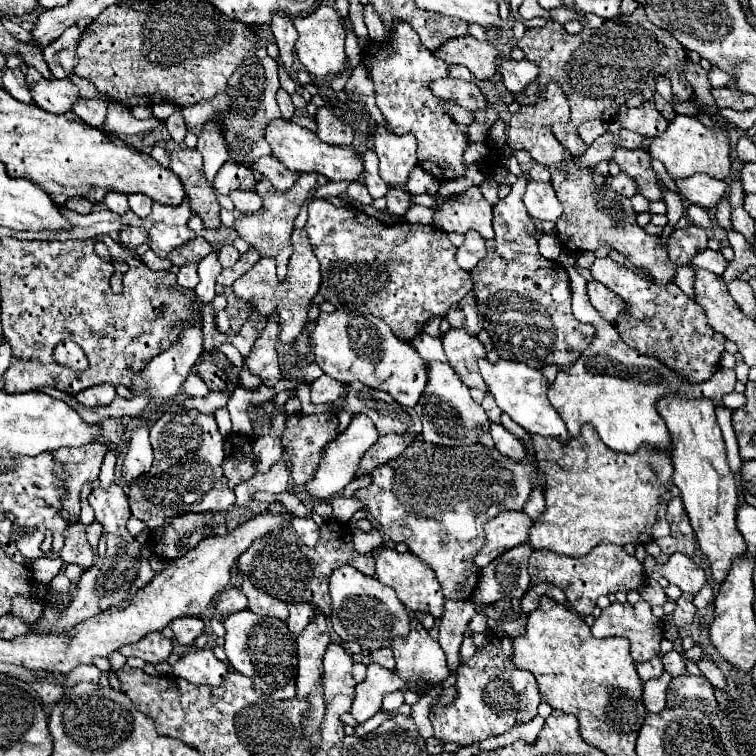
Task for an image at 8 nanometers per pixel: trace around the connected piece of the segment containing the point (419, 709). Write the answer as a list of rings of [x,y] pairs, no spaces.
[[[451,672],[452,675],[447,677],[441,686],[433,688],[433,692],[420,696],[417,703],[411,706],[411,716],[419,730],[421,736],[425,739],[434,735],[432,723],[429,719],[430,709],[432,702],[437,698],[439,693],[442,693],[445,687],[449,687],[455,684],[456,675],[455,672]]]

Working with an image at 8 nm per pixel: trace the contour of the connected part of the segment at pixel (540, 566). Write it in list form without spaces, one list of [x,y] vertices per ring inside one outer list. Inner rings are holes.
[[[609,542],[597,544],[597,548],[593,548],[587,556],[581,556],[581,558],[559,556],[549,550],[533,550],[529,556],[529,576],[533,586],[547,582],[561,588],[563,594],[567,596],[567,602],[573,606],[573,610],[579,616],[589,616],[599,596],[631,592],[645,582],[643,566],[637,562],[637,558],[625,554],[621,546],[615,546]]]

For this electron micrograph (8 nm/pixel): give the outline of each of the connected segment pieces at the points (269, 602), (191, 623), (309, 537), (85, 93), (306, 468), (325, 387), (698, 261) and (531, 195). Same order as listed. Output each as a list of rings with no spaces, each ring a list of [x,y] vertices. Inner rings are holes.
[[[243,580],[241,590],[245,592],[245,596],[249,600],[247,610],[251,610],[253,614],[257,614],[261,618],[277,618],[281,622],[287,622],[289,616],[287,616],[287,604],[285,602],[275,600],[269,594],[257,590],[249,580]]]
[[[183,616],[183,618],[177,618],[173,620],[171,624],[171,630],[175,634],[175,640],[179,644],[185,644],[185,646],[191,646],[193,640],[197,636],[203,634],[205,626],[203,626],[203,620],[201,618],[195,618],[195,616]]]
[[[307,516],[307,518],[295,518],[293,522],[295,532],[299,534],[299,538],[307,544],[307,546],[315,546],[317,538],[319,538],[319,526]]]
[[[71,76],[71,82],[79,86],[79,90],[81,90],[81,96],[83,96],[84,99],[99,98],[106,102],[112,102],[112,99],[110,97],[97,92],[97,88],[93,88],[93,84],[91,84],[89,80],[83,80],[83,78],[79,78],[79,76]]]
[[[291,414],[283,432],[283,448],[289,456],[291,462],[291,476],[295,480],[295,486],[303,486],[305,482],[309,482],[317,470],[319,464],[319,452],[323,450],[325,444],[329,444],[331,440],[335,440],[335,436],[339,434],[337,430],[337,416],[335,414]]]
[[[321,376],[311,384],[311,404],[325,404],[331,400],[339,400],[341,392],[343,392],[345,384],[329,378],[329,376]]]
[[[709,248],[703,250],[703,252],[699,252],[697,256],[693,256],[691,264],[697,266],[697,268],[711,270],[711,272],[715,272],[717,276],[721,276],[721,274],[725,272],[725,268],[727,268],[727,260],[723,258],[723,254],[721,254],[721,252],[713,252],[713,250],[709,250]]]
[[[529,182],[523,204],[531,218],[555,222],[563,214],[563,206],[555,196],[555,190],[549,182]]]

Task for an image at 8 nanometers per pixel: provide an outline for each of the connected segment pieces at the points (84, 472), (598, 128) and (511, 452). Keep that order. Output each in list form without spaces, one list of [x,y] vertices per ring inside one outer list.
[[[99,442],[85,444],[85,448],[59,448],[53,452],[53,460],[61,464],[61,476],[65,476],[65,488],[69,488],[69,496],[65,496],[65,504],[61,504],[69,524],[79,518],[79,492],[85,482],[97,480],[105,452],[105,446]]]
[[[591,120],[591,122],[585,122],[579,126],[579,136],[583,138],[583,142],[587,146],[591,146],[591,142],[595,142],[595,138],[599,138],[601,134],[605,134],[609,128],[607,122],[601,122],[601,120]]]
[[[491,424],[489,434],[495,440],[495,448],[503,454],[509,456],[511,460],[523,460],[525,458],[525,448],[519,438],[515,438],[511,432],[507,432],[501,424]]]

